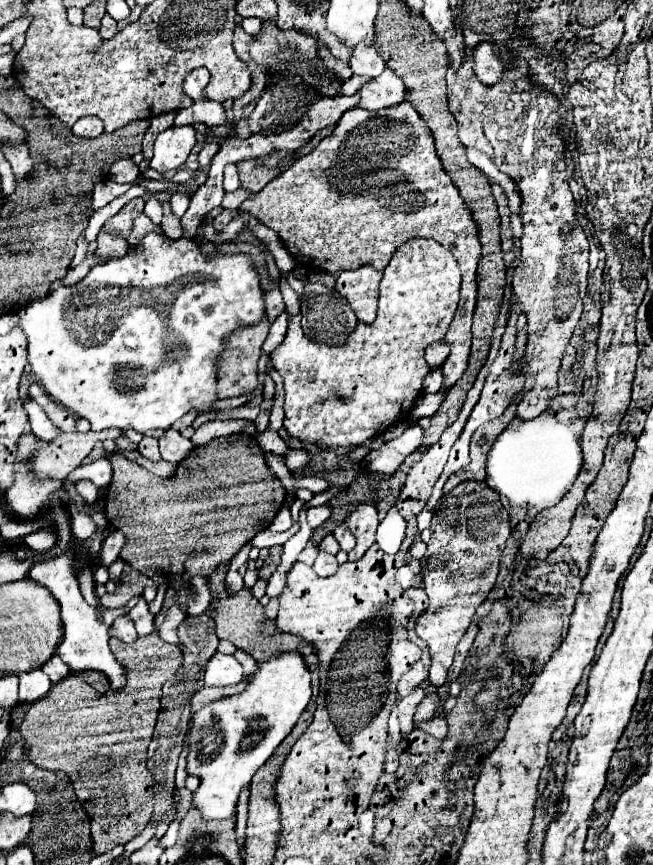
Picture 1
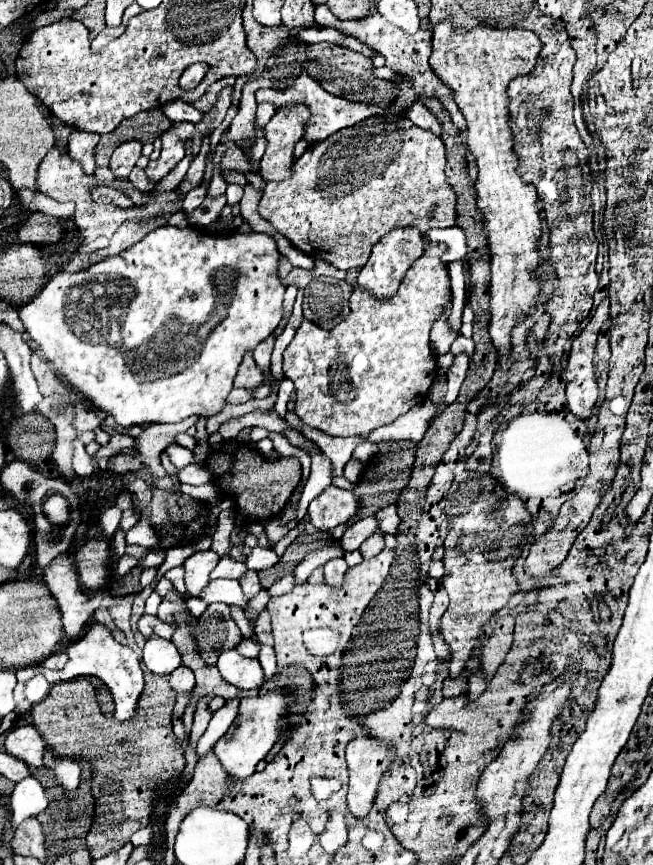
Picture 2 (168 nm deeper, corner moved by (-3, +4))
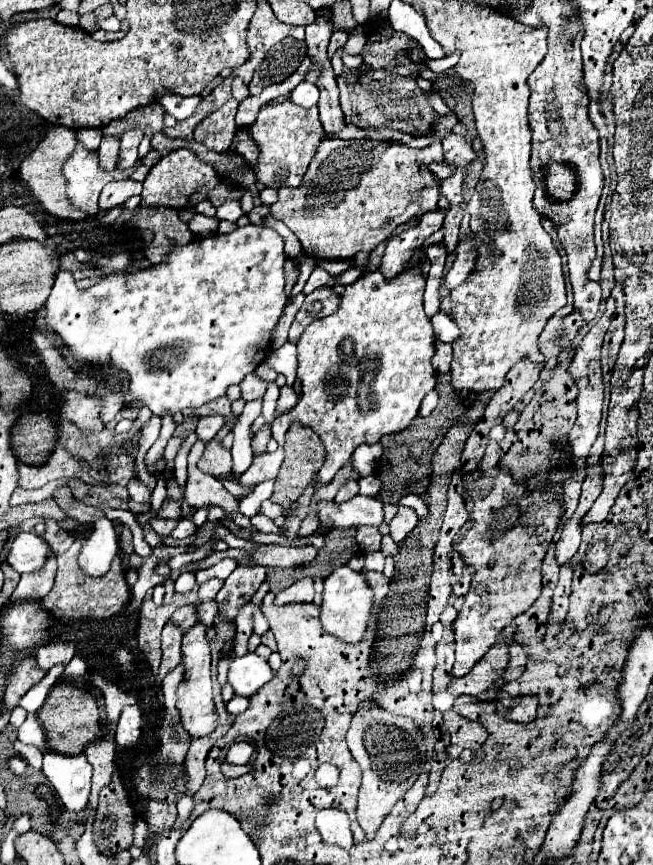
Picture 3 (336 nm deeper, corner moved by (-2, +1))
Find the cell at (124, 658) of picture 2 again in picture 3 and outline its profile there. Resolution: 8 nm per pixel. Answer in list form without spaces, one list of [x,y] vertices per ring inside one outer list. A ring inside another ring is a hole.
[[[131,705],[123,709],[117,723],[117,745],[123,749],[133,749],[141,741],[141,709]]]

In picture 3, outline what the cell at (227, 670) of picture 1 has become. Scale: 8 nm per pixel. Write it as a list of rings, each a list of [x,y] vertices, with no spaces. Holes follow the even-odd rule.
[[[247,653],[231,661],[229,667],[229,683],[233,685],[237,695],[251,697],[257,689],[269,683],[275,677],[275,671],[269,667],[267,659],[257,653]]]

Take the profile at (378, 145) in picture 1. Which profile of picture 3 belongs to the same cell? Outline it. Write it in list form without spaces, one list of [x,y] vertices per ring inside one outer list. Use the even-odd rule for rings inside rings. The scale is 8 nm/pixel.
[[[325,139],[303,177],[303,183],[297,189],[279,189],[279,201],[271,205],[271,215],[281,219],[295,233],[305,255],[313,259],[351,259],[359,251],[373,251],[391,237],[395,227],[439,207],[439,181],[429,171],[429,163],[443,163],[439,141],[425,149],[411,149],[385,141]]]

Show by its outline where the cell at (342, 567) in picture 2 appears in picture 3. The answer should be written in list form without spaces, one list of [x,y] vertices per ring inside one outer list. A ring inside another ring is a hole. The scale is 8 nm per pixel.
[[[343,565],[325,579],[323,605],[321,605],[321,617],[319,617],[325,633],[341,639],[343,643],[359,643],[367,629],[371,607],[373,607],[373,591],[371,587],[367,587],[367,581],[363,579],[361,571],[355,571]]]

